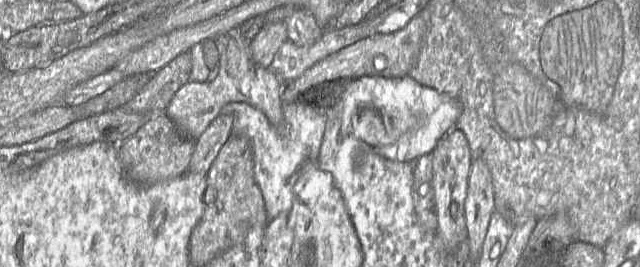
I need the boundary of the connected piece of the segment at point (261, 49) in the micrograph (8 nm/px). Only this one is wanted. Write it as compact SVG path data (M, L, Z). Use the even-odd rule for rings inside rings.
M285 22L265 24L250 41L251 55L254 62L269 69L274 56L286 41L287 26Z

